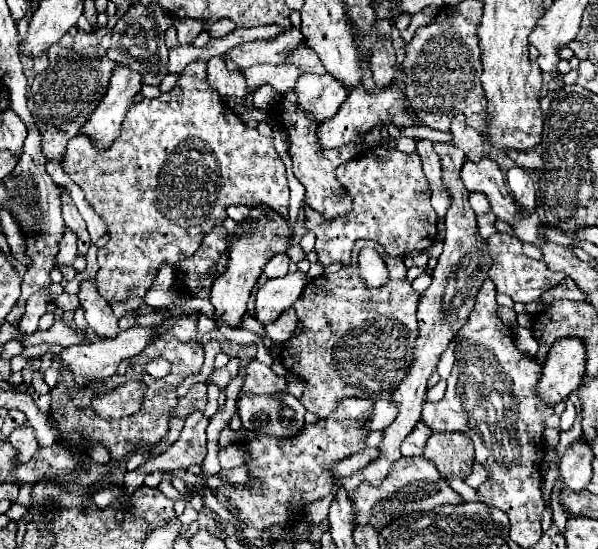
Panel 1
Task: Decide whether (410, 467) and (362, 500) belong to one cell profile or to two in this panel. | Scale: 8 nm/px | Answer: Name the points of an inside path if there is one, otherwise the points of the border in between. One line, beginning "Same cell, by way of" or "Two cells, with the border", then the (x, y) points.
Same cell, by way of (410, 468)

